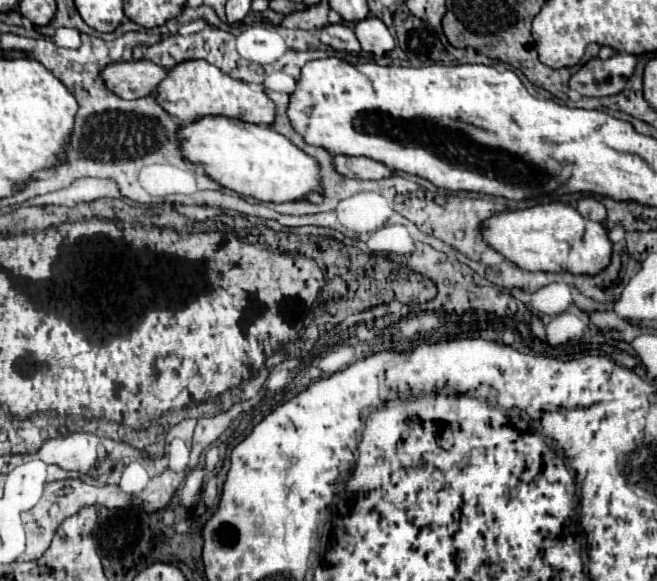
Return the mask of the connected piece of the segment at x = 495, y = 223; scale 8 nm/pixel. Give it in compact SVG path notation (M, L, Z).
M561 202L495 214L483 222L483 236L493 250L529 272L567 270L571 274L595 276L611 262L613 242L609 240L607 228L583 218L575 208Z

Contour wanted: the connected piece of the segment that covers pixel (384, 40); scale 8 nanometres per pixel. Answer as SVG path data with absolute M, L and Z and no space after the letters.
M369 16L361 22L357 22L355 24L355 34L357 34L357 40L359 40L361 48L365 52L371 52L377 58L389 54L395 48L395 40L389 34L387 26L375 16Z

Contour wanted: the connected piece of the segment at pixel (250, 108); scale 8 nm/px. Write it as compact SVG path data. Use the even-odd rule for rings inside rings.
M205 60L183 62L173 70L167 70L167 78L157 86L155 96L179 126L187 126L205 116L227 116L265 126L271 126L275 122L275 102L261 88L241 80L233 80Z

